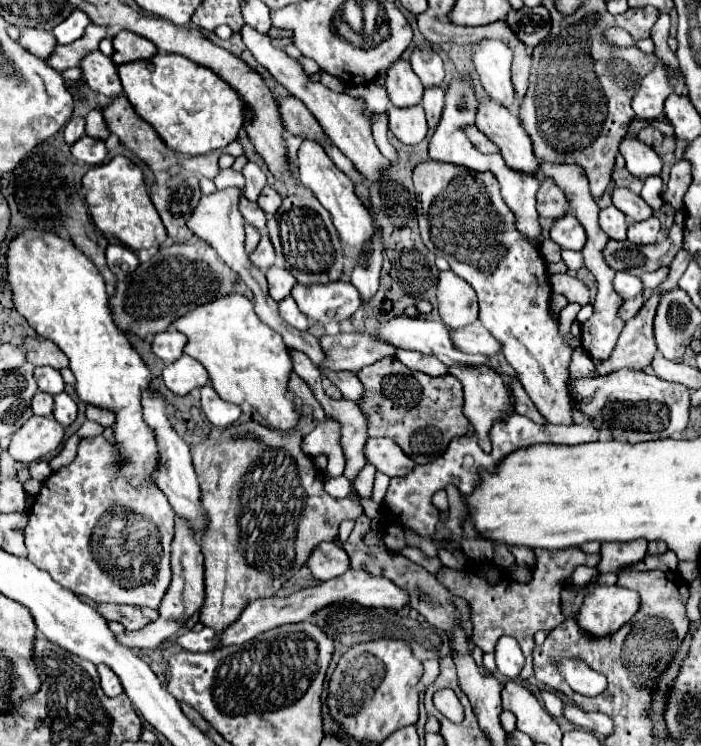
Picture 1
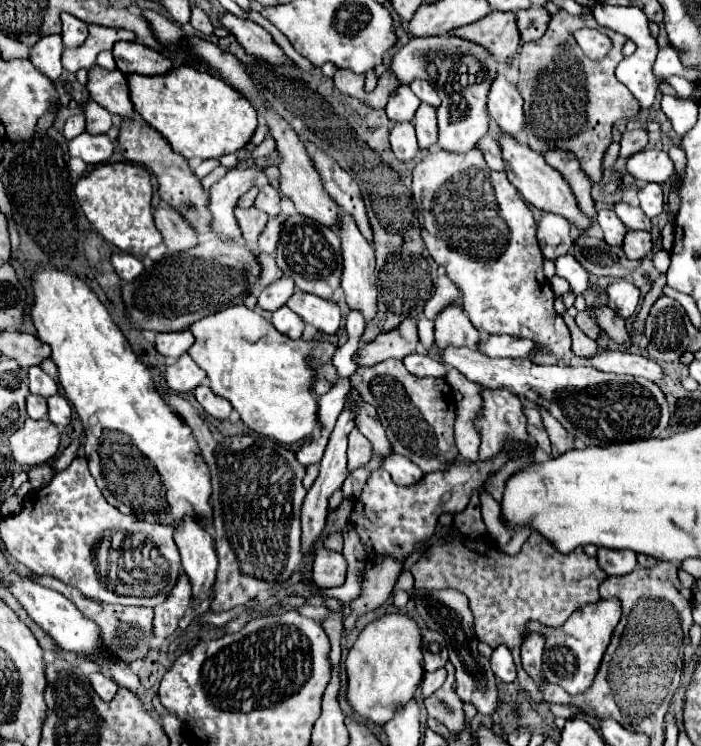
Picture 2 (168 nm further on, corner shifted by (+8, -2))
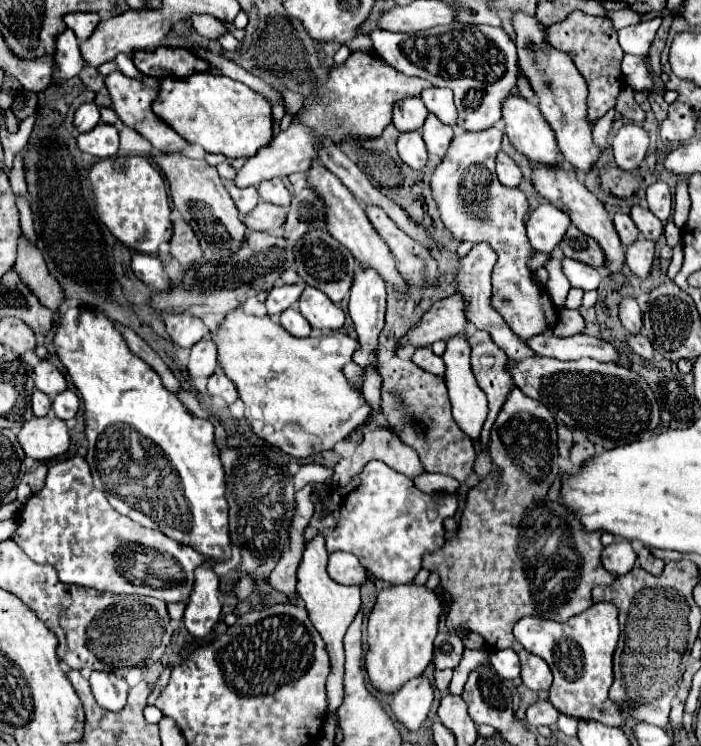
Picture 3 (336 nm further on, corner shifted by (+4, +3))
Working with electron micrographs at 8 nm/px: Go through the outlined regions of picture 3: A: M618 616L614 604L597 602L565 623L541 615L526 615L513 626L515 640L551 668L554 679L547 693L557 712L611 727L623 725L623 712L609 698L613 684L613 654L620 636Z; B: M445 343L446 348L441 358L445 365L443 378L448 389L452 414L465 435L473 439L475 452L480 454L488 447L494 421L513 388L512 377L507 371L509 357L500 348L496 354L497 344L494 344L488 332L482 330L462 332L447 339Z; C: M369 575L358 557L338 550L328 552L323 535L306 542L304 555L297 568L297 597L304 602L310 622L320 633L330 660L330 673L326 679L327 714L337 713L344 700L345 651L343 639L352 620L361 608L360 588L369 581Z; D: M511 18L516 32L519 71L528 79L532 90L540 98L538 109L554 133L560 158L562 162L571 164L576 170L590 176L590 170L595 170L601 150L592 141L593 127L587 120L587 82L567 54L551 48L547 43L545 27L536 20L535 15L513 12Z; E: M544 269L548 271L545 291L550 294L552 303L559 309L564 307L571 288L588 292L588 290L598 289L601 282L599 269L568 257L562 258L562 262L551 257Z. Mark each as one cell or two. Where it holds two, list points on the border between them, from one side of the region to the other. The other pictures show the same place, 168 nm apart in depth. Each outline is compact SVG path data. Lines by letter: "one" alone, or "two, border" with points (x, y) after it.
A: one
B: two, border (468, 332), (470, 368), (487, 402), (487, 414), (481, 430), (478, 437), (473, 439)
C: two, border (329, 553), (326, 563), (327, 573), (338, 583), (357, 584), (360, 587)
D: one
E: two, border (561, 262), (562, 275), (571, 287)

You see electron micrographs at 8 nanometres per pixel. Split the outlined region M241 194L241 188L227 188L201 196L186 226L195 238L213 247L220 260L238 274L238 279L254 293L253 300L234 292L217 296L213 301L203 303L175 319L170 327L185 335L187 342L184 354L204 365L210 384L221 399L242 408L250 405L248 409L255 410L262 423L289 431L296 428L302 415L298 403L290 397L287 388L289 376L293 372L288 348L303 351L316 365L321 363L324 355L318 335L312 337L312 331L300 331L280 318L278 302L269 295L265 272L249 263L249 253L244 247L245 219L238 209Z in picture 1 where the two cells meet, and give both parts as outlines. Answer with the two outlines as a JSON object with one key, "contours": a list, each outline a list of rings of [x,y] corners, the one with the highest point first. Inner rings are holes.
{"contours":[[[[227,188],[222,191],[216,190],[216,192],[203,195],[198,202],[196,209],[192,212],[190,218],[186,223],[188,230],[192,231],[193,236],[197,239],[200,239],[201,242],[207,243],[207,246],[213,247],[213,251],[216,251],[216,254],[220,260],[228,265],[232,271],[236,272],[239,276],[238,279],[241,279],[248,287],[253,295],[253,307],[255,309],[256,315],[258,318],[274,329],[277,333],[282,335],[284,344],[287,348],[293,348],[299,351],[303,351],[308,355],[308,358],[311,359],[312,363],[316,365],[321,363],[324,355],[321,352],[319,345],[318,335],[315,334],[315,337],[310,335],[312,331],[300,331],[288,323],[285,323],[282,318],[280,318],[278,310],[278,302],[274,301],[269,295],[268,283],[265,277],[265,272],[257,270],[257,267],[253,267],[248,260],[248,254],[245,251],[244,241],[245,241],[245,219],[242,217],[239,209],[239,197],[243,194],[241,188]]],[[[234,292],[217,296],[175,319],[170,327],[185,335],[184,354],[204,365],[221,399],[242,408],[250,405],[248,409],[255,410],[267,426],[284,431],[296,428],[302,415],[287,388],[293,372],[288,348],[282,335],[258,318],[253,300]]]]}

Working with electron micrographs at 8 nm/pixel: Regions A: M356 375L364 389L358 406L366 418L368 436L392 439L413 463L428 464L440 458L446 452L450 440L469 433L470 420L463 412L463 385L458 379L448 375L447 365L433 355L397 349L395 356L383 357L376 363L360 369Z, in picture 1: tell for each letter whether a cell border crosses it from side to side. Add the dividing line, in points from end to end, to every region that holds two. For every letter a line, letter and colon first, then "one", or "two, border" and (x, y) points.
A: two, border (395, 355), (402, 363), (413, 370), (420, 370), (433, 376), (446, 374)

